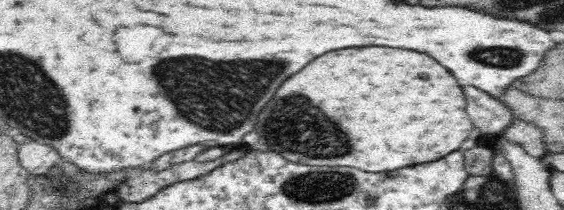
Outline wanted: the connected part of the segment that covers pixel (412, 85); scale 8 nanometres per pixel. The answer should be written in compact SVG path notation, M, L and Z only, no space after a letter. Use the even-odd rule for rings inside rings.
M353 47L353 51L333 51L333 53L325 53L317 59L313 59L309 65L305 65L299 73L291 75L289 79L285 79L281 83L281 87L275 91L273 99L261 109L261 113L257 115L257 123L255 123L255 133L257 133L257 143L263 145L265 152L277 152L286 160L293 163L301 163L306 166L317 167L354 167L361 171L373 173L399 170L409 165L417 165L417 163L429 163L435 159L445 157L447 153L459 149L461 141L465 141L473 127L473 123L469 121L467 113L465 113L465 99L463 99L463 91L457 85L455 77L443 67L439 65L435 59L431 59L429 55L421 55L417 51L401 51L401 49L391 49L391 47ZM333 133L345 133L345 145L343 145L343 153L335 153L333 151Z

